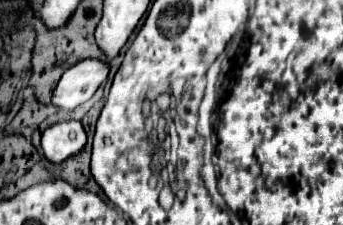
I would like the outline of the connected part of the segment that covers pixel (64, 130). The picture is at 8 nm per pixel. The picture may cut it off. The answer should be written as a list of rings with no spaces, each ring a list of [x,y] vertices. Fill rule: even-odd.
[[[80,121],[54,123],[42,133],[42,153],[48,161],[60,163],[78,153],[86,143],[86,133]]]

